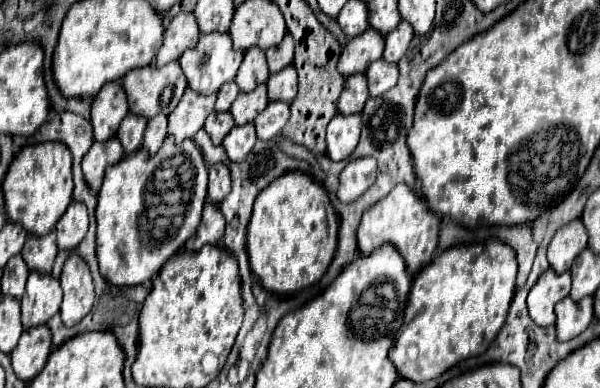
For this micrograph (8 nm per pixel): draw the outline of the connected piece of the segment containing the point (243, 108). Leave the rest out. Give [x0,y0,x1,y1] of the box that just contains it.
[231,84,269,124]

